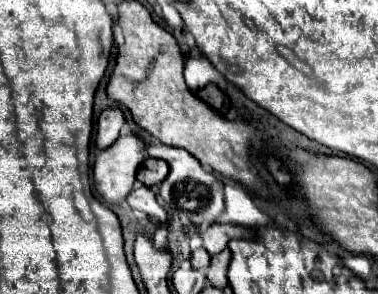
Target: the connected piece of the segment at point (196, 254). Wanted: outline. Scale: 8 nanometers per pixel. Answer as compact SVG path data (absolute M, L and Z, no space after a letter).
M197 248L197 250L191 252L191 266L195 270L207 270L209 268L209 258L211 256L207 254L205 248Z

